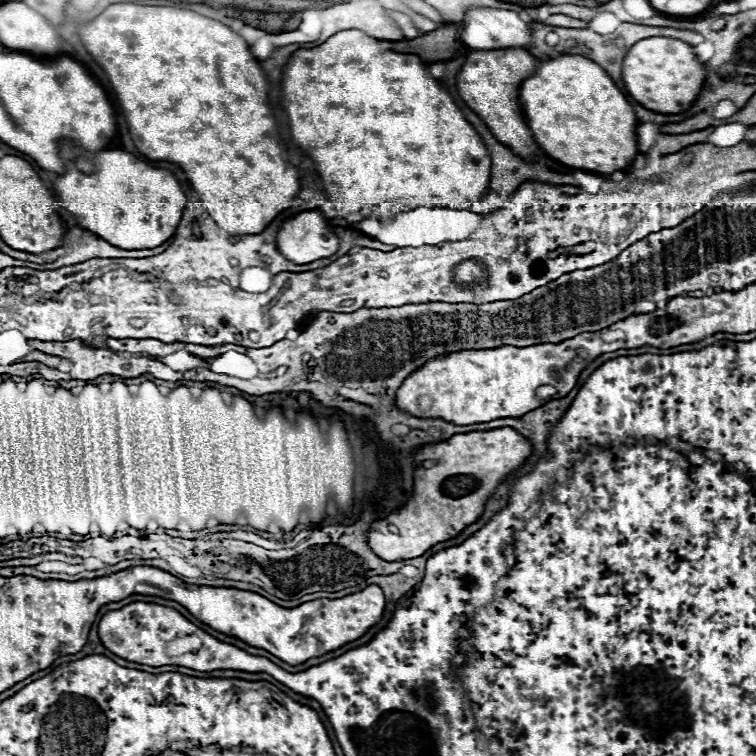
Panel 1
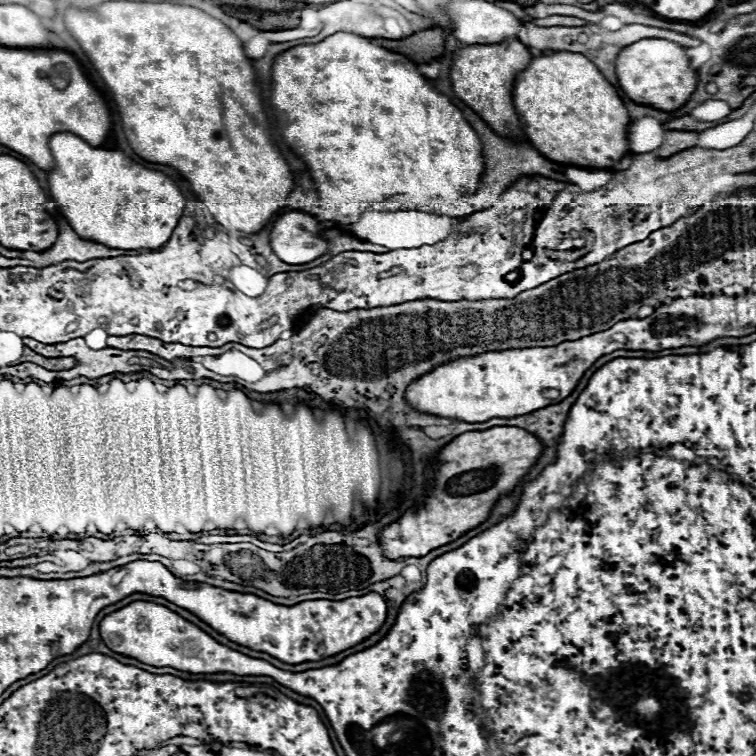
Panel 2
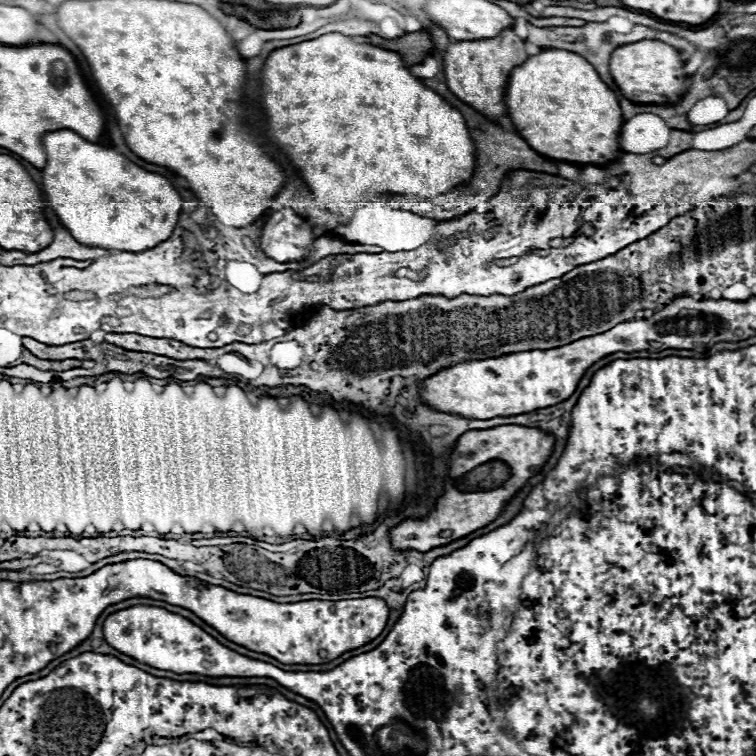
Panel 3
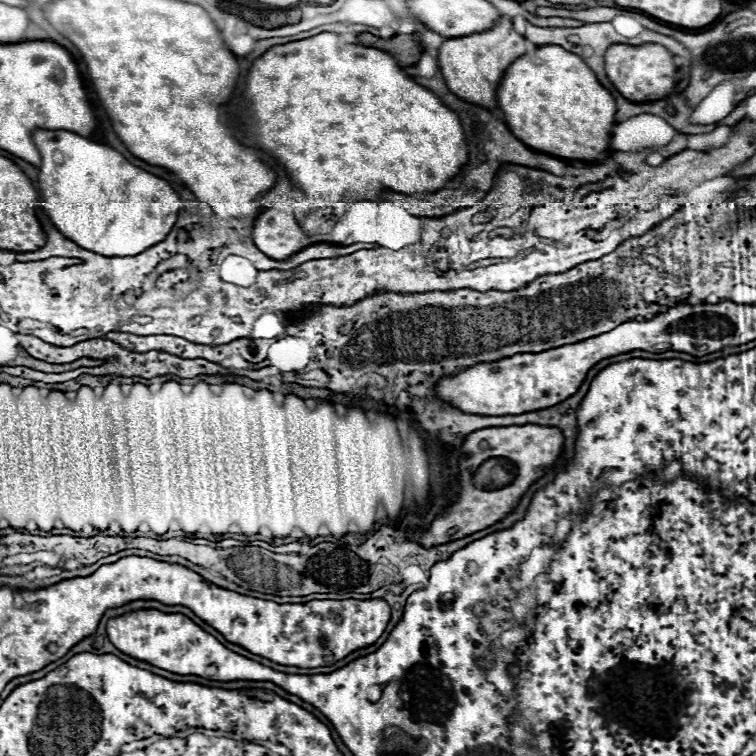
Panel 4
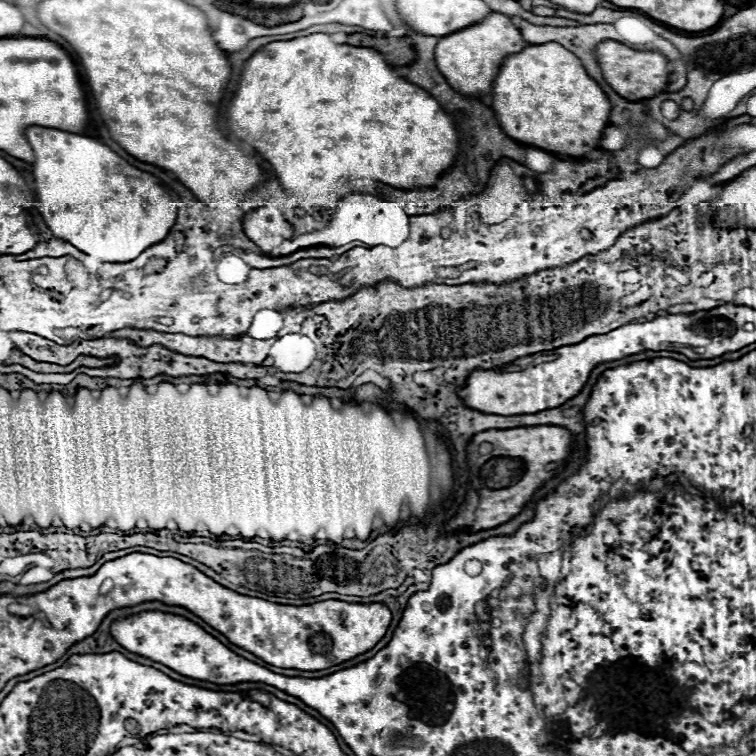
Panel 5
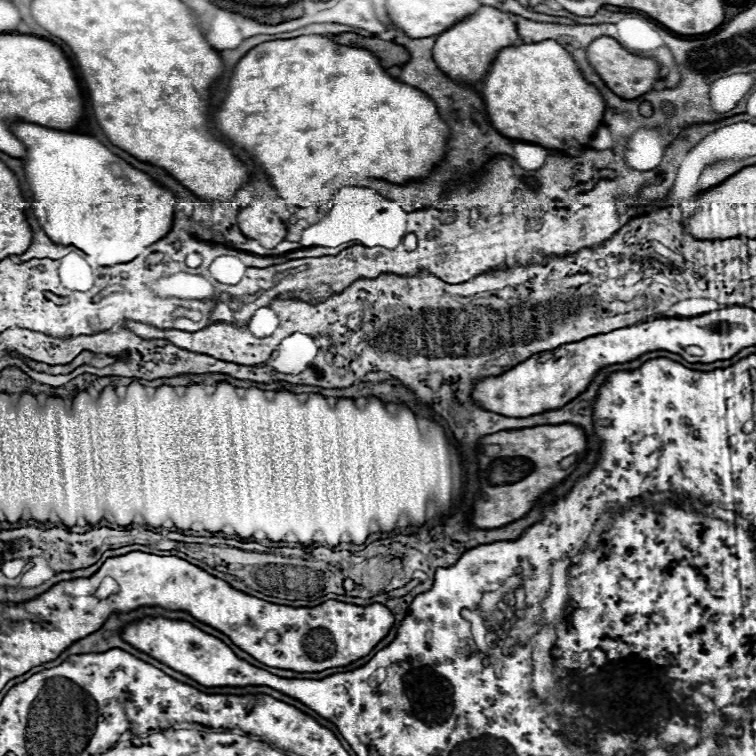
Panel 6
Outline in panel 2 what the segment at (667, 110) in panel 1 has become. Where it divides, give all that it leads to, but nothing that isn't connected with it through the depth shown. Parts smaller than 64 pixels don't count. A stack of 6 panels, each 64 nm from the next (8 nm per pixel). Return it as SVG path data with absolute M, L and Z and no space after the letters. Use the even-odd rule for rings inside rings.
M644 38L624 48L616 60L616 74L628 98L662 112L682 108L698 84L698 70L690 68L686 48L664 38Z

